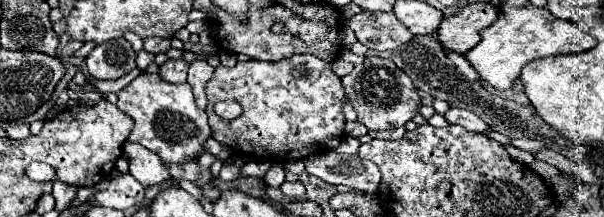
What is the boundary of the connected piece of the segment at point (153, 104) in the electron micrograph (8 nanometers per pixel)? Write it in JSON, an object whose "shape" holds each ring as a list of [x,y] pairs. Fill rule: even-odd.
{"shape":[[[142,72],[126,88],[118,92],[116,106],[134,118],[134,130],[130,134],[130,140],[156,152],[162,158],[162,162],[168,164],[198,162],[200,156],[206,154],[204,144],[212,136],[212,128],[208,126],[206,112],[196,106],[188,82],[170,84],[162,80],[160,74]]]}

